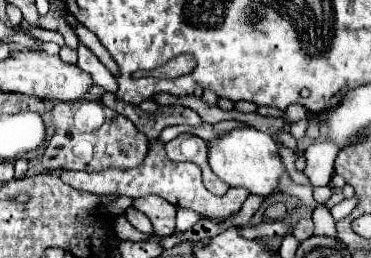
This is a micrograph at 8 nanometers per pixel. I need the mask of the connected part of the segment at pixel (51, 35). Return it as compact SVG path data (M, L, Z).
M25 20L21 22L21 26L19 26L22 30L29 30L34 38L39 40L43 40L43 42L57 42L59 46L63 46L65 42L63 42L63 36L57 32L57 30L46 30L43 28L33 28L29 24L25 24Z

